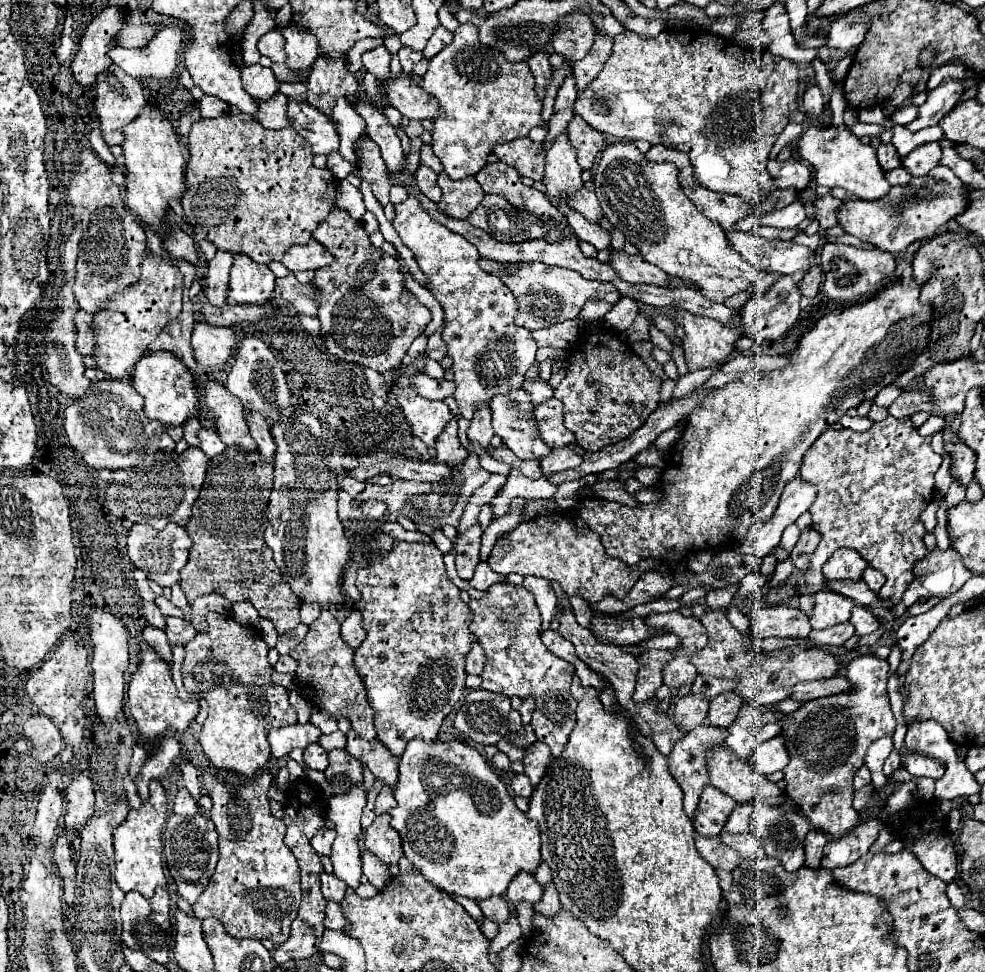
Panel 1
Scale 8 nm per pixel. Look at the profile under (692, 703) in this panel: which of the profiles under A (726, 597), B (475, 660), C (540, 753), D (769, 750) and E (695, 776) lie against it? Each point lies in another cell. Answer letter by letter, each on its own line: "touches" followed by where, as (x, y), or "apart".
A: apart
B: apart
C: apart
D: apart
E: touches (695, 727)

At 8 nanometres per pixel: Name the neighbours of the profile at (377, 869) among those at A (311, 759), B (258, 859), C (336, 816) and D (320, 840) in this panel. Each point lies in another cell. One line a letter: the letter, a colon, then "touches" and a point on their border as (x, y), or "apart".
A: apart
B: apart
C: touches (361, 862)
D: apart

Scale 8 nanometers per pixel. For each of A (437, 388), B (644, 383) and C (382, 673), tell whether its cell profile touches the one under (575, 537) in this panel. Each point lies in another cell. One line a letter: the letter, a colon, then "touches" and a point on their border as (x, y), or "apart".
A: apart
B: apart
C: apart

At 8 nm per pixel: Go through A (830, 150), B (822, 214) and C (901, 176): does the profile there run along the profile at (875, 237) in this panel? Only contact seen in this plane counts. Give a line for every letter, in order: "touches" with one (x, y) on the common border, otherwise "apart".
A: touches (871, 200)
B: touches (837, 212)
C: touches (904, 185)

